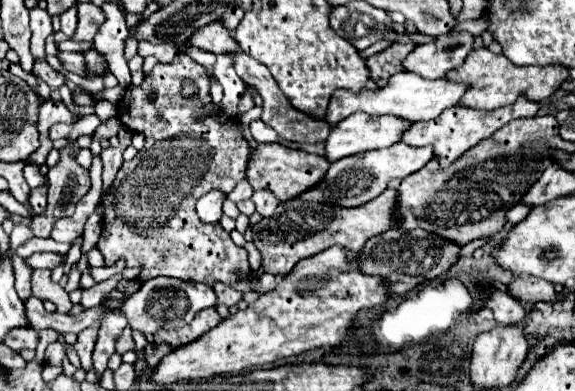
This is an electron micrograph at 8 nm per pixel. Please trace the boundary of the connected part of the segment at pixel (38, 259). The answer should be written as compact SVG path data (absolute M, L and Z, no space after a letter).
M37 252L29 258L25 258L25 264L29 268L49 268L49 270L53 270L55 266L59 266L59 262L61 262L61 258L57 254L49 254L49 252Z

